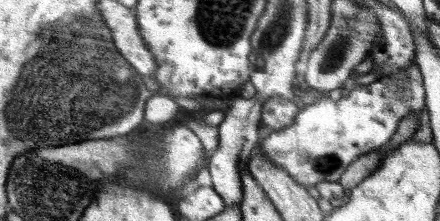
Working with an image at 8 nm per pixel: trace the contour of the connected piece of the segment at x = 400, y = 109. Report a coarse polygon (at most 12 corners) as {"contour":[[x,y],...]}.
{"contour":[[415,63],[300,110],[259,150],[302,187],[336,183],[420,116]]}

